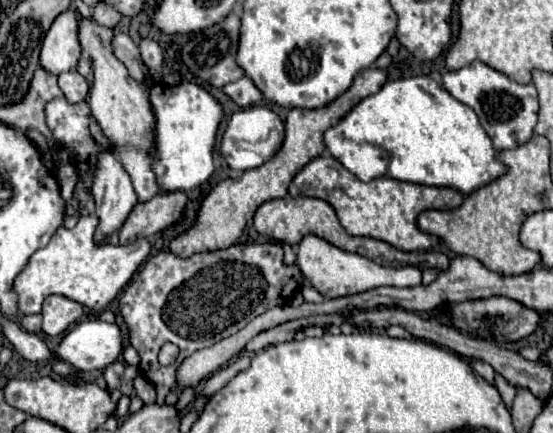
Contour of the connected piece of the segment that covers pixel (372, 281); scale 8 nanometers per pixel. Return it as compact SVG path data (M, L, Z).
M306 236L300 242L296 264L302 270L304 278L310 280L310 284L328 300L368 292L368 290L374 290L380 286L412 288L412 286L420 286L420 282L422 282L422 272L414 266L402 266L402 268L380 266L380 264L376 264L376 262L372 262L360 254L344 252L344 250L328 244L326 240L322 240L318 236Z

